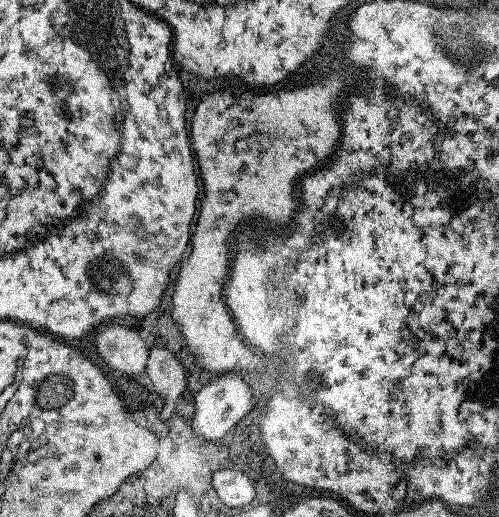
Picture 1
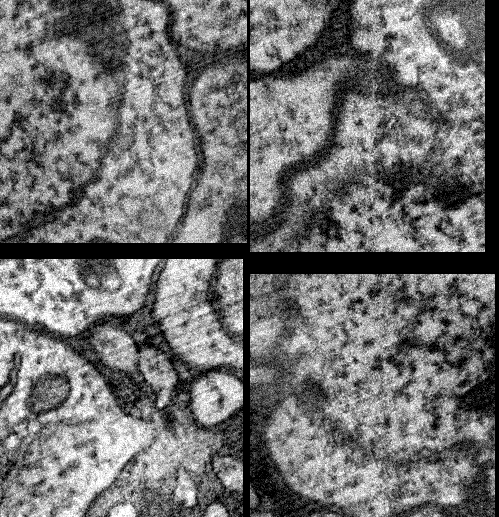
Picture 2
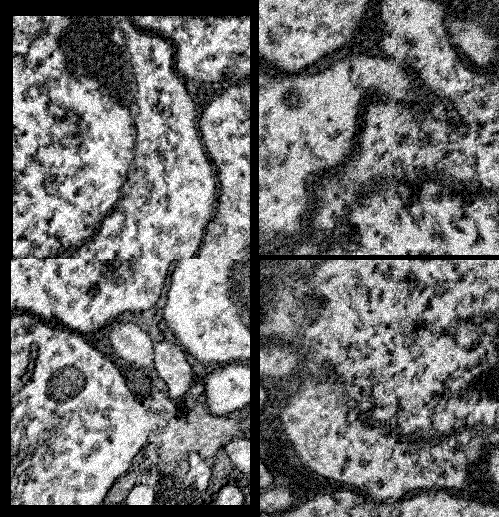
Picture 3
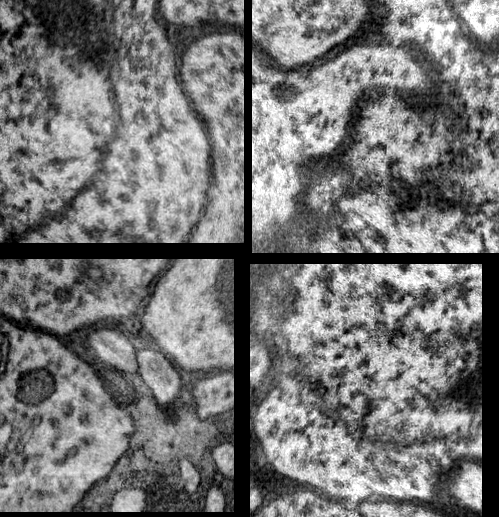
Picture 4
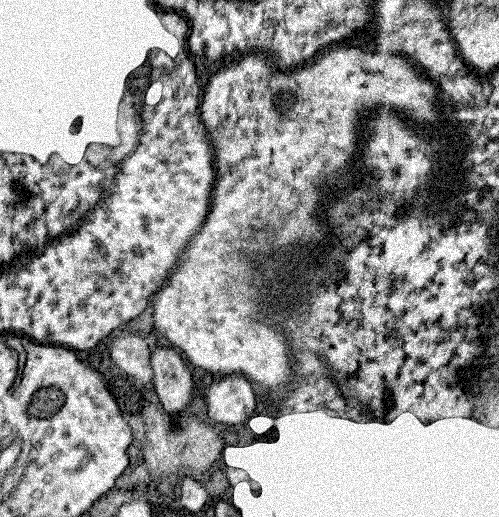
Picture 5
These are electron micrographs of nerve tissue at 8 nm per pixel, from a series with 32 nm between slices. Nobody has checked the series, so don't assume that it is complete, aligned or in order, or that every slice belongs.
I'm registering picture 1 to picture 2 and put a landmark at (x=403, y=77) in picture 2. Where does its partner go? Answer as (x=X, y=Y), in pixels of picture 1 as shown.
(x=409, y=89)

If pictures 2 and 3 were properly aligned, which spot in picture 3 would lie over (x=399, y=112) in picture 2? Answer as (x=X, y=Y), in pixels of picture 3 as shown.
(x=419, y=115)

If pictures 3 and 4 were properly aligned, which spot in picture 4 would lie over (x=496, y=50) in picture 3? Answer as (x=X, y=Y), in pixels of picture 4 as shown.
(x=498, y=21)

